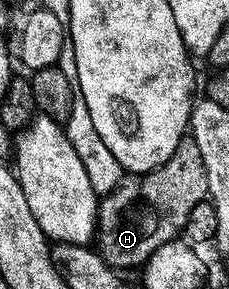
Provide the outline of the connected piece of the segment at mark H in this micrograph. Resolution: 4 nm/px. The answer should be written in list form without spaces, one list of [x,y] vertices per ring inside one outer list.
[[[184,138],[164,164],[151,172],[127,174],[99,202],[97,248],[116,270],[140,267],[165,242],[176,239],[186,229],[187,219],[197,202],[207,199],[205,161],[192,138]]]

